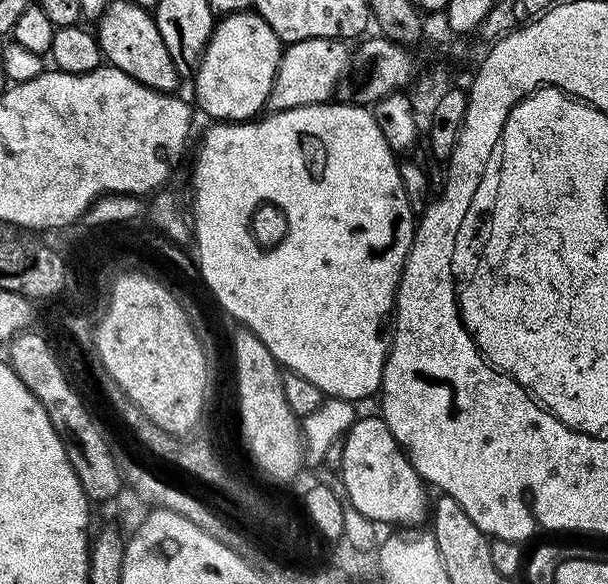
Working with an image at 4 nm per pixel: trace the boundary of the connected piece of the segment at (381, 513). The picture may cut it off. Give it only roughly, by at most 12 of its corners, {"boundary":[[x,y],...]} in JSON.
{"boundary":[[357,416],[338,472],[381,526],[429,516],[426,482],[383,417]]}

